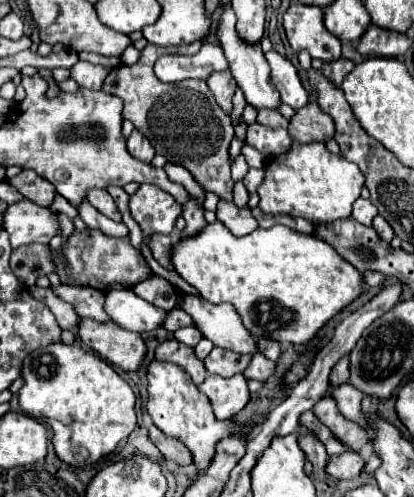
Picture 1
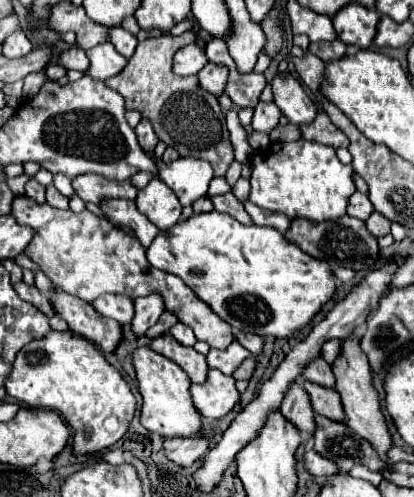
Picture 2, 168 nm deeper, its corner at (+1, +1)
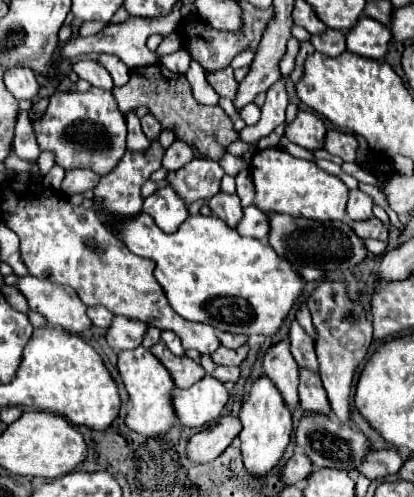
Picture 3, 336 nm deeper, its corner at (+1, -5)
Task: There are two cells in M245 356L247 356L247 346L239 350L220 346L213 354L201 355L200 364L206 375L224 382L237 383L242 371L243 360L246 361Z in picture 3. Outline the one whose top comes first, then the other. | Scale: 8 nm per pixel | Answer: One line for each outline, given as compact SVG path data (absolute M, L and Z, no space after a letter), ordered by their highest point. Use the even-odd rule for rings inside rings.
M220 346L216 352L210 354L211 359L218 366L230 367L237 366L241 367L243 360L245 360L245 356L247 356L247 346L243 346L243 348L239 348L239 350L231 350L231 348L227 348L225 346Z
M201 355L200 364L203 366L206 375L217 378L217 380L222 380L224 382L237 383L242 371L241 367L237 366L218 366L213 362L210 355Z

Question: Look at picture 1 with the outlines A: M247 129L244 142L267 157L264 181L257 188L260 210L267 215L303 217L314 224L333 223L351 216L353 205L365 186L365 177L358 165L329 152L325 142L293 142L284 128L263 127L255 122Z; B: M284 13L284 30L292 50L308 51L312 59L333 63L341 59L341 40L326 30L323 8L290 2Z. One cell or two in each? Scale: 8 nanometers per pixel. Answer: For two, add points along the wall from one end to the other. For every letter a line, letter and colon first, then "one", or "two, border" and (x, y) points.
A: two, border (292, 141), (286, 151), (267, 160)
B: one

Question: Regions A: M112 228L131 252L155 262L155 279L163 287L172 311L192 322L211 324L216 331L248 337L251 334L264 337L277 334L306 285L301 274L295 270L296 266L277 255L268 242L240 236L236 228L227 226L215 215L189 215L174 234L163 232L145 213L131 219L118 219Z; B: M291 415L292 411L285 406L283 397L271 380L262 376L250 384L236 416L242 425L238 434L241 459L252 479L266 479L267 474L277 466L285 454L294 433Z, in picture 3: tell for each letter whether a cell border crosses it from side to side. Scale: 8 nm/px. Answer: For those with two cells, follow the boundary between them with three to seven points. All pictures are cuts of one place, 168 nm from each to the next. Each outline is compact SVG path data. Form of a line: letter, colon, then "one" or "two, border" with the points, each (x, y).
A: one
B: one

